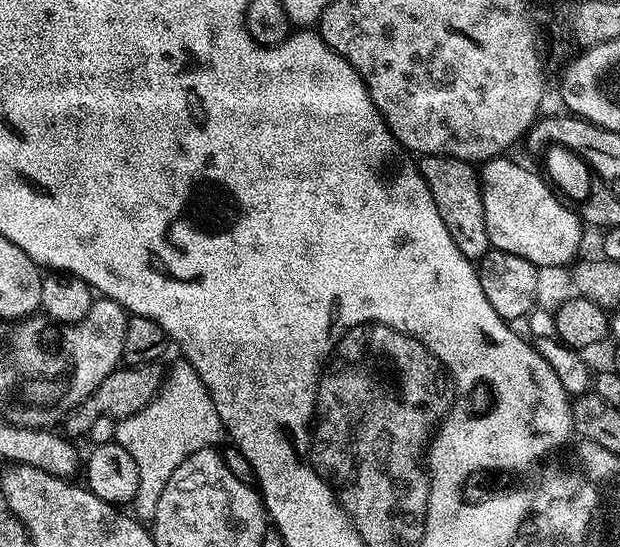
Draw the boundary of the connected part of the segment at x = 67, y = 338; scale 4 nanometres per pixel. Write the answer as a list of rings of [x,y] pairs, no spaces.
[[[96,297],[93,298],[90,313],[83,323],[64,325],[64,363],[68,363],[68,379],[72,379],[72,395],[68,395],[68,391],[64,391],[64,403],[72,403],[76,407],[82,400],[96,392],[98,385],[102,385],[102,381],[106,381],[110,372],[121,366],[129,318],[129,312],[125,311],[124,306],[118,301]]]

